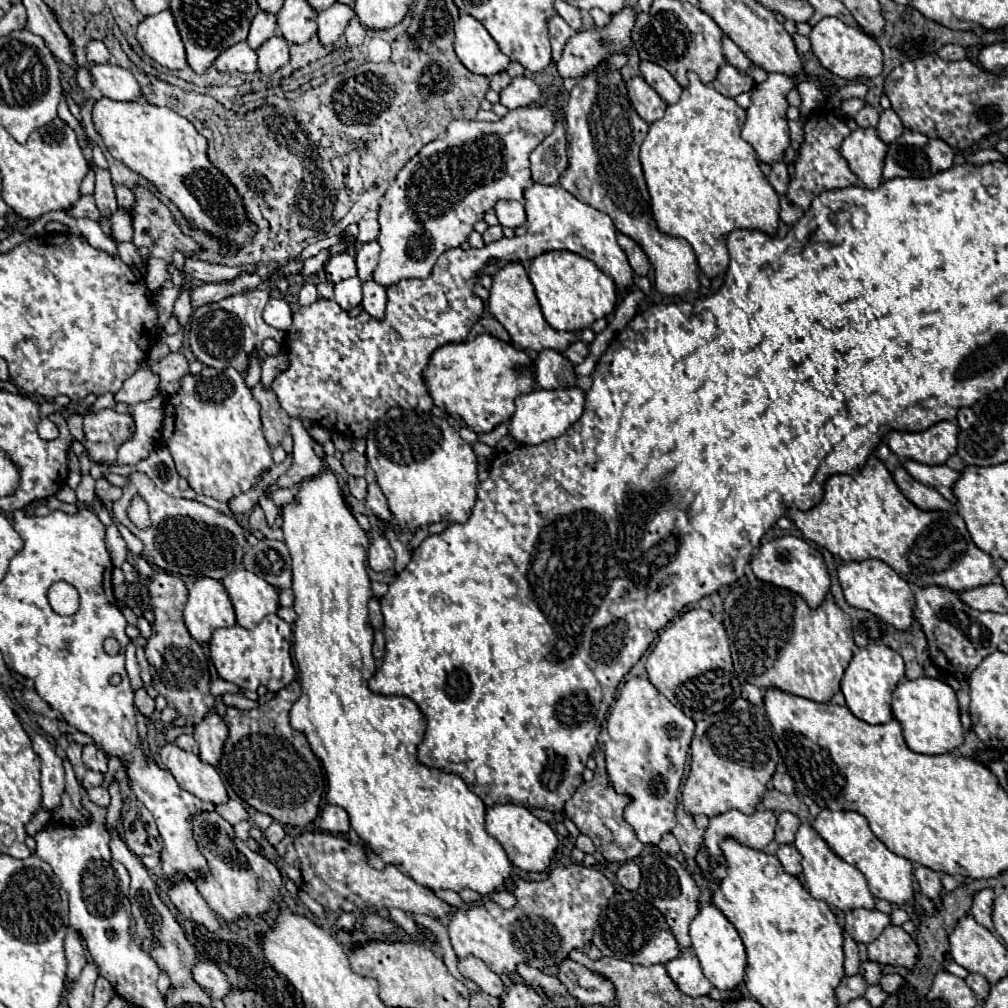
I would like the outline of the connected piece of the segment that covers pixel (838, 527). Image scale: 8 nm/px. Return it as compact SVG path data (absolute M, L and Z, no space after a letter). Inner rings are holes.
M871 456L867 464L863 466L861 474L851 476L849 474L835 474L830 476L824 484L823 500L807 510L789 510L789 518L793 524L803 532L803 536L821 548L829 550L835 558L843 562L863 562L869 558L877 558L885 564L889 564L897 574L905 574L905 580L917 586L941 586L949 588L953 592L977 588L983 584L991 584L991 580L999 574L999 568L995 566L995 560L975 546L971 540L967 526L963 518L957 514L955 508L947 512L947 526L943 524L943 512L927 512L919 510L915 504L911 504L895 486L895 480L891 472L885 468L885 464Z

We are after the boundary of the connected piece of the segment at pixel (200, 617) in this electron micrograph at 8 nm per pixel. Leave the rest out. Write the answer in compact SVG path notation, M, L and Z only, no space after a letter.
M213 578L197 580L191 586L185 604L185 626L189 634L199 644L207 646L217 628L229 628L235 624L235 612L221 582Z

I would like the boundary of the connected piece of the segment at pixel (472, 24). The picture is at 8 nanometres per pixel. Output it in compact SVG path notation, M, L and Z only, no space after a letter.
M461 14L455 24L455 52L461 64L479 76L505 72L509 58L499 50L491 34L469 14Z

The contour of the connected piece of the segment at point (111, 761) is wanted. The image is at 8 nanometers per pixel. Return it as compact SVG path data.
M110 757L108 759L108 770L104 774L104 781L102 783L102 787L108 790L108 787L110 786L115 773L120 768L120 760L117 757Z

